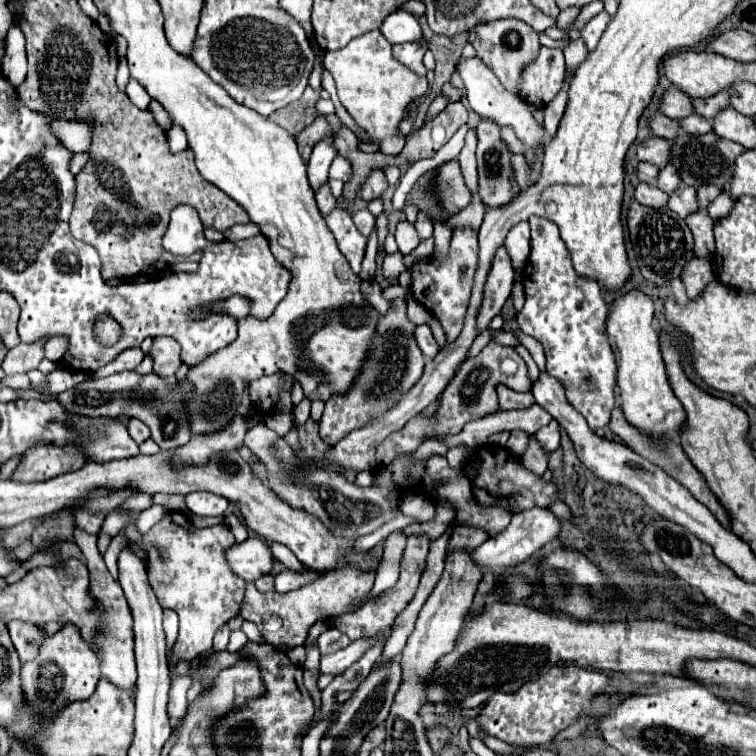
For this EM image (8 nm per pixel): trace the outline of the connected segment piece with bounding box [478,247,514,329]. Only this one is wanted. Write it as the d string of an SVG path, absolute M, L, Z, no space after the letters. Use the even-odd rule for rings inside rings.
M500 247L496 251L496 257L492 261L488 281L484 287L484 301L478 315L478 329L486 329L490 319L500 313L508 295L512 293L512 279L514 279L512 259L508 255L508 249Z

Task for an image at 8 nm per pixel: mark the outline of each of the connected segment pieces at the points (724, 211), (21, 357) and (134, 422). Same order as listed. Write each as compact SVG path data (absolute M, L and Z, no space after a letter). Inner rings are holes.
M722 191L720 197L718 197L716 201L712 201L712 205L708 205L708 215L710 215L714 221L718 221L718 219L726 217L726 215L732 211L734 203L736 203L736 199L734 199L728 191Z
M38 341L32 345L20 343L14 349L10 349L2 361L2 371L6 375L12 375L12 373L28 373L32 369L38 369L38 365L44 357L42 355L42 343L44 341ZM10 359L12 359L12 363L10 363Z
M130 417L130 419L126 421L126 427L128 427L128 431L130 431L130 437L132 437L136 443L142 443L142 441L146 441L146 439L150 437L150 429L148 429L140 419Z

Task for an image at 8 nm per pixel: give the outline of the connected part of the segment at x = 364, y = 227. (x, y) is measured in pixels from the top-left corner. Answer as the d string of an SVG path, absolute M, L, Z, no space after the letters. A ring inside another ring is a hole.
M362 209L358 213L354 213L354 225L362 235L370 235L372 227L374 227L374 215L368 209Z

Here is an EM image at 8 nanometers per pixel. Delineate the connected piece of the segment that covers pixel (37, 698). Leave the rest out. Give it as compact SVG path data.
M66 623L58 633L44 637L38 657L24 663L22 675L28 701L32 701L36 709L44 709L44 713L54 713L56 709L60 709L60 705L66 705L68 701L88 699L94 693L100 679L100 661L96 653L88 649L88 643L82 641L76 625Z

